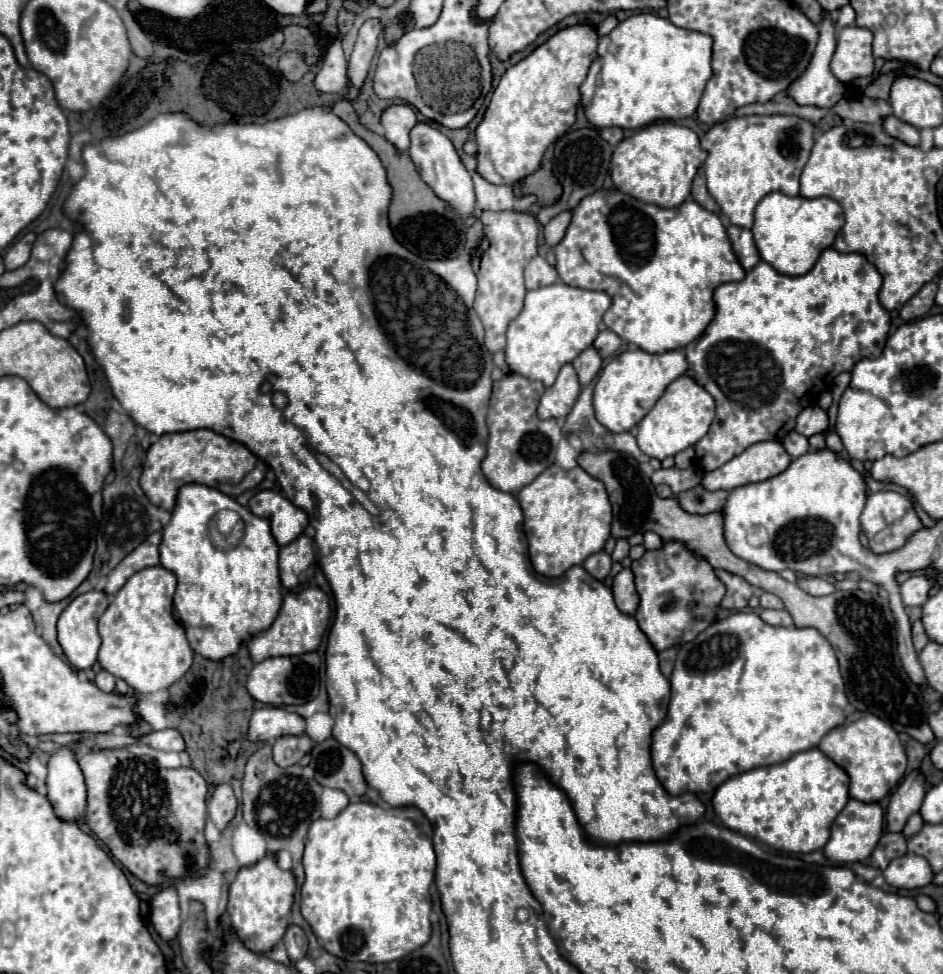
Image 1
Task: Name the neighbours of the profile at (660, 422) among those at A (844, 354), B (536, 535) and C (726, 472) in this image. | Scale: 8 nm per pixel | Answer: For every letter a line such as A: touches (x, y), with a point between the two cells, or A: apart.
A: touches (714, 405)
B: apart
C: apart

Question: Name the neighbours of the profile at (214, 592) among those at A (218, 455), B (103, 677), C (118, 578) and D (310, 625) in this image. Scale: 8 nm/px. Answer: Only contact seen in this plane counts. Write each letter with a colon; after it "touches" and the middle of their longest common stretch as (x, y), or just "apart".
A: touches (200, 484)
B: apart
C: touches (158, 547)
D: touches (270, 622)

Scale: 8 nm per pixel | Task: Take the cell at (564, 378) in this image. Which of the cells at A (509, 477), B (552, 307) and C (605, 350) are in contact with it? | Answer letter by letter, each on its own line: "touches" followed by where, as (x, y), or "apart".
A: touches (537, 407)
B: touches (558, 374)
C: apart

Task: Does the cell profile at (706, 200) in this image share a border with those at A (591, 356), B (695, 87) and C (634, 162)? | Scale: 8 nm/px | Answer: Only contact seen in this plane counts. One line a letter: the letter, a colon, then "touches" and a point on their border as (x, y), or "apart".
A: apart
B: apart
C: touches (692, 181)

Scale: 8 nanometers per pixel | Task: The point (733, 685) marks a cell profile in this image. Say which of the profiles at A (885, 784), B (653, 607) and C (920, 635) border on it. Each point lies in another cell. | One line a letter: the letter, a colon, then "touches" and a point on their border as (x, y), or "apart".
A: touches (830, 730)
B: touches (698, 634)
C: apart

